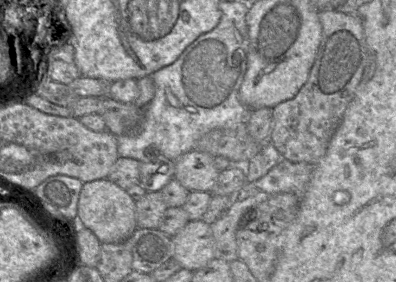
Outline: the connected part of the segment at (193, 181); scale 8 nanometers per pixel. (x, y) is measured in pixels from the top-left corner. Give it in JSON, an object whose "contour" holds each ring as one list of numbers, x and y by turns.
{"contour":[[191,150,175,160,174,179,189,191,211,192,219,173,214,156,206,152]]}

